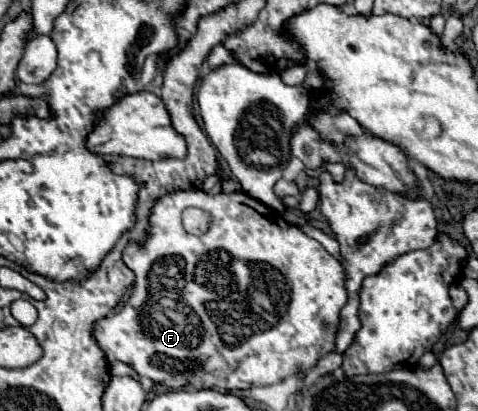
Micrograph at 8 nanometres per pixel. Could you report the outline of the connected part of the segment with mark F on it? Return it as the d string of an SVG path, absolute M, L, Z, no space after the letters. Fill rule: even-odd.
M185 190L185 192L173 192L173 194L163 196L161 200L155 202L155 208L151 212L151 230L149 230L149 238L147 238L145 246L129 244L123 252L123 262L135 272L135 284L133 284L129 300L115 314L97 320L95 328L93 328L93 336L99 342L99 346L105 352L109 362L121 360L121 362L133 366L133 370L139 376L147 376L157 384L165 384L169 388L183 388L183 386L191 384L193 388L219 388L219 390L227 390L227 392L247 390L251 386L271 386L271 384L283 382L289 376L295 376L301 368L305 368L305 370L313 368L321 356L335 350L339 312L347 304L347 288L345 288L347 276L345 276L343 264L339 260L335 260L317 240L309 238L301 228L297 228L289 222L285 224L285 218L281 214L277 214L275 210L269 210L259 200L245 196L245 192L233 192L233 194L221 192L215 196L209 196L203 190ZM189 206L201 208L211 216L209 228L201 236L189 234L181 224L181 212Z

